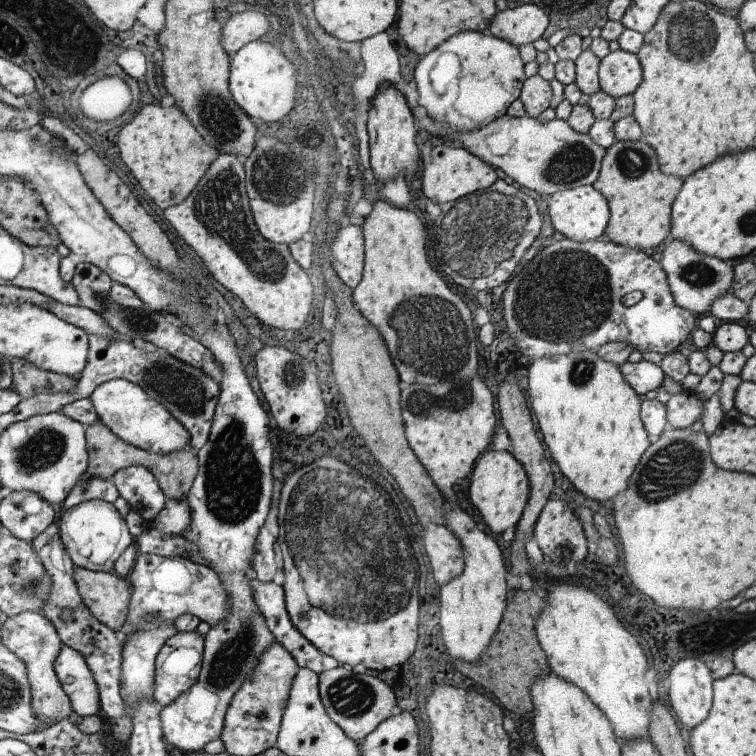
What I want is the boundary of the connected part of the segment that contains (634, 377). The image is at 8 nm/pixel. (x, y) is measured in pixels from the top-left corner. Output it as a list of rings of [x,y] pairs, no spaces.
[[[642,360],[638,364],[627,362],[620,366],[622,374],[635,392],[646,395],[649,391],[657,390],[663,384],[664,372],[660,366]]]

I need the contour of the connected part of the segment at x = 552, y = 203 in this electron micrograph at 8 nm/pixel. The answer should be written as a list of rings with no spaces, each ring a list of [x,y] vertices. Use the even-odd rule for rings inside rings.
[[[592,185],[572,186],[569,190],[556,192],[548,199],[548,212],[556,231],[562,233],[566,239],[580,243],[603,238],[611,219],[607,198]]]

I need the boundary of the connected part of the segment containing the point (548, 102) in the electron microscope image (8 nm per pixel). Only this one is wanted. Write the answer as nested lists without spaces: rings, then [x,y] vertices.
[[[536,75],[528,78],[527,83],[524,84],[520,101],[524,104],[527,115],[538,118],[552,106],[553,98],[554,90],[550,88],[549,82]]]

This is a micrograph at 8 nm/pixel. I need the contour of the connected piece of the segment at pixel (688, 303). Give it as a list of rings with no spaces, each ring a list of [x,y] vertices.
[[[670,238],[666,242],[660,264],[663,265],[668,274],[671,292],[674,294],[677,304],[693,314],[706,314],[711,308],[712,302],[719,295],[731,291],[733,282],[731,262],[698,253],[679,239]]]

